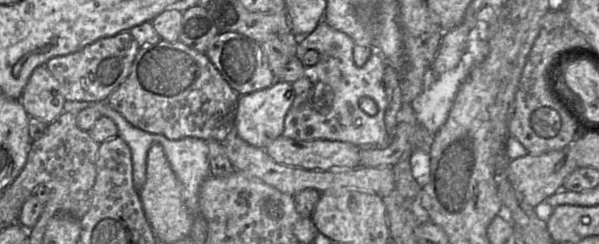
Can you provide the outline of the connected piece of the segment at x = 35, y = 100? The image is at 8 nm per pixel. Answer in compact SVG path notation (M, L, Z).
M45 65L32 72L20 99L29 115L48 124L63 112L65 99L59 83Z

